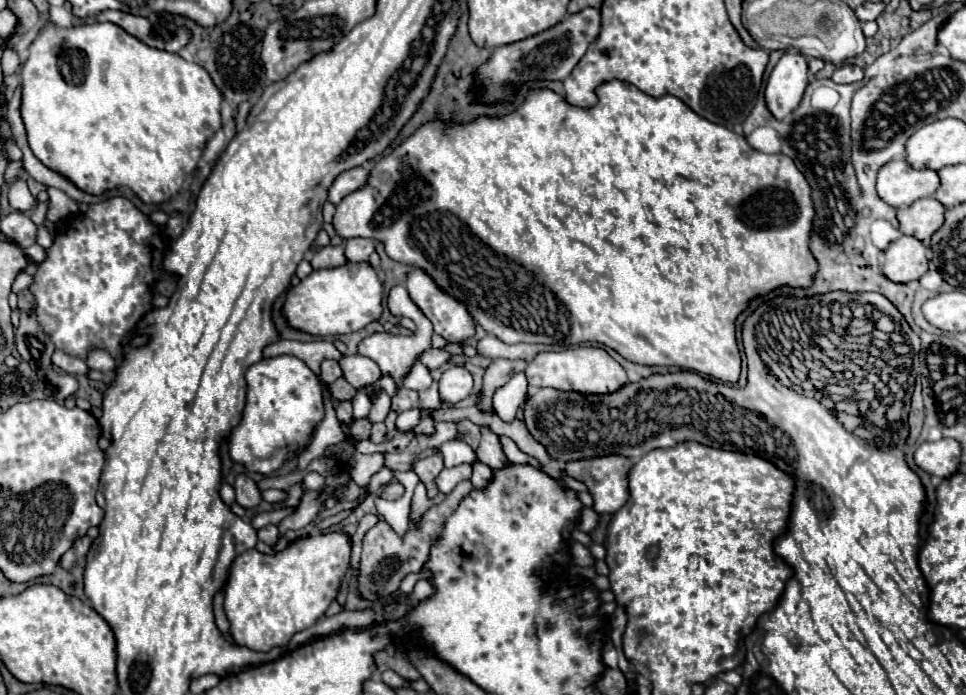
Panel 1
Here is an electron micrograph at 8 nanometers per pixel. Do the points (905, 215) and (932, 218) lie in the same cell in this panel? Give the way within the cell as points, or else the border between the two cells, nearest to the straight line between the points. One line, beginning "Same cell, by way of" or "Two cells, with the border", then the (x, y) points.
Same cell, by way of (919, 217)

